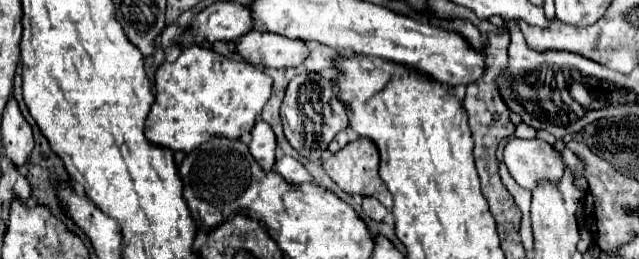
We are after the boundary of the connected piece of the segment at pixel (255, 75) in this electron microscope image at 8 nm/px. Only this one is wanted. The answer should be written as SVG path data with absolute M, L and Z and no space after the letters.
M192 45L182 49L174 63L164 61L156 69L154 81L154 105L144 129L144 135L150 143L168 147L172 151L190 153L210 137L240 139L254 127L252 141L248 145L250 153L264 171L272 171L276 161L276 135L268 123L258 121L272 89L272 79L264 75L264 71L244 61L226 59L214 49Z

